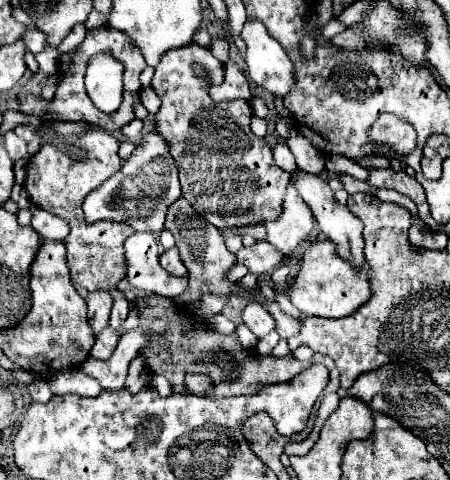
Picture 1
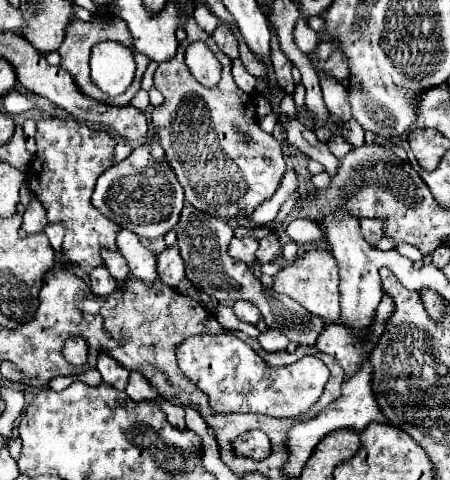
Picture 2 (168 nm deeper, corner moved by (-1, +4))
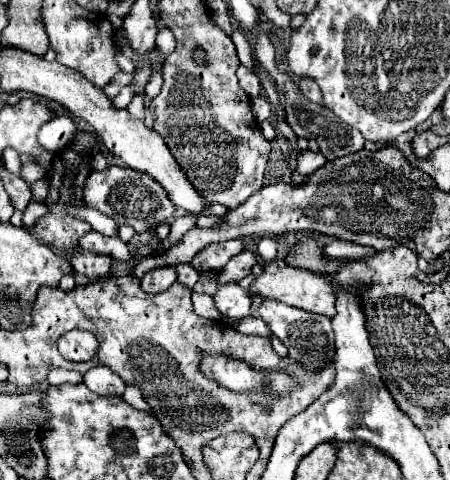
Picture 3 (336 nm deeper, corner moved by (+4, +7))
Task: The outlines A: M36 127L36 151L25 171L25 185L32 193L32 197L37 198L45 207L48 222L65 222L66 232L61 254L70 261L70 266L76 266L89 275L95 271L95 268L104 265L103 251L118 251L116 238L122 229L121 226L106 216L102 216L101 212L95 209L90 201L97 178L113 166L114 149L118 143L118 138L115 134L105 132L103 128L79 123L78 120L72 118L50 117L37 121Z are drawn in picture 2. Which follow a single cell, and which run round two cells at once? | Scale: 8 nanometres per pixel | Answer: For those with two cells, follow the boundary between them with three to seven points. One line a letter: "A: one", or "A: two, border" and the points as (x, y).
A: one

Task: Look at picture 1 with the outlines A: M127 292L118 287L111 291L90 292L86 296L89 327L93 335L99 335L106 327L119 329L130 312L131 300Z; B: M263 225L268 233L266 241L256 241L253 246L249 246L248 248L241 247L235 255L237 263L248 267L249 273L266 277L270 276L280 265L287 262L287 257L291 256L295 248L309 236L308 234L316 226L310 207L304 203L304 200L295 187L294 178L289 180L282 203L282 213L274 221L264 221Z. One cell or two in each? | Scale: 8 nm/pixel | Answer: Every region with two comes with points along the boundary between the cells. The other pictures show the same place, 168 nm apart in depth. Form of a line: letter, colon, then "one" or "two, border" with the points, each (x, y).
A: two, border (109, 291), (112, 299), (108, 316), (109, 326)
B: two, border (266, 241), (277, 249), (287, 256)

